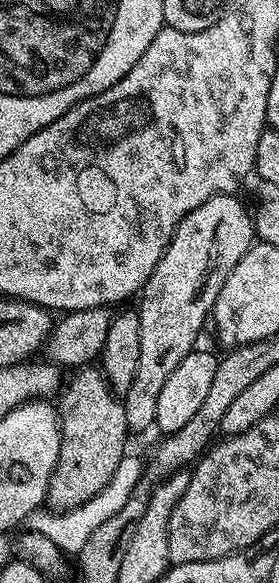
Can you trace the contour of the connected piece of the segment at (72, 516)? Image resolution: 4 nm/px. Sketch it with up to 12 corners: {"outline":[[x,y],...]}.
{"outline":[[132,453],[114,476],[73,511],[37,509],[31,530],[79,555],[98,529],[143,480],[144,463]]}

